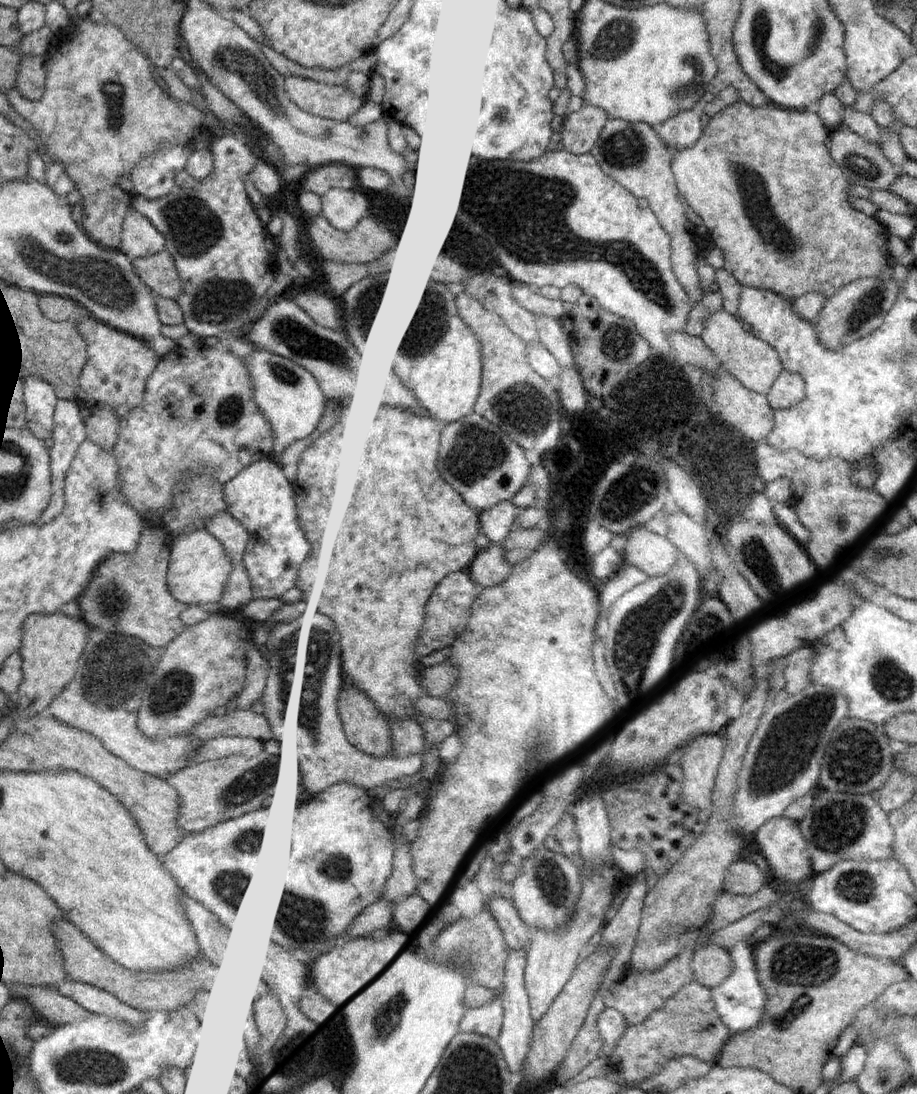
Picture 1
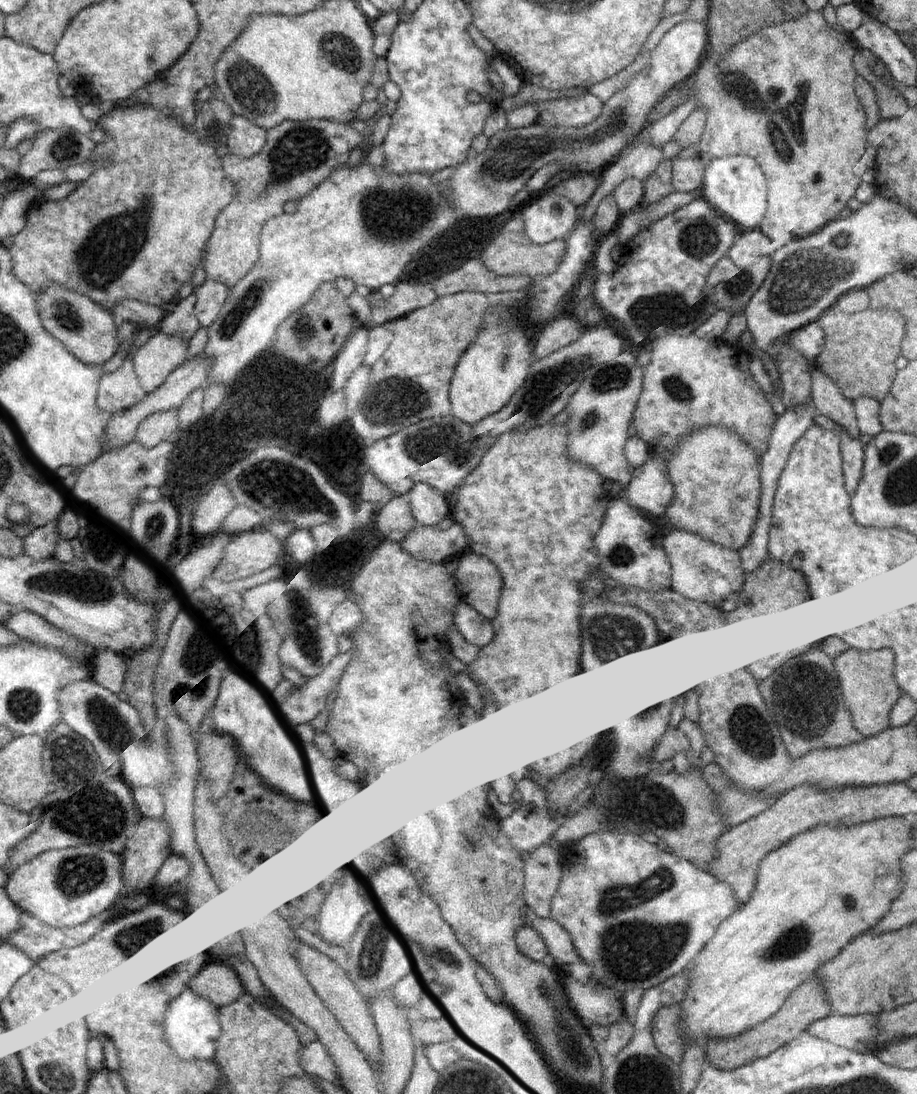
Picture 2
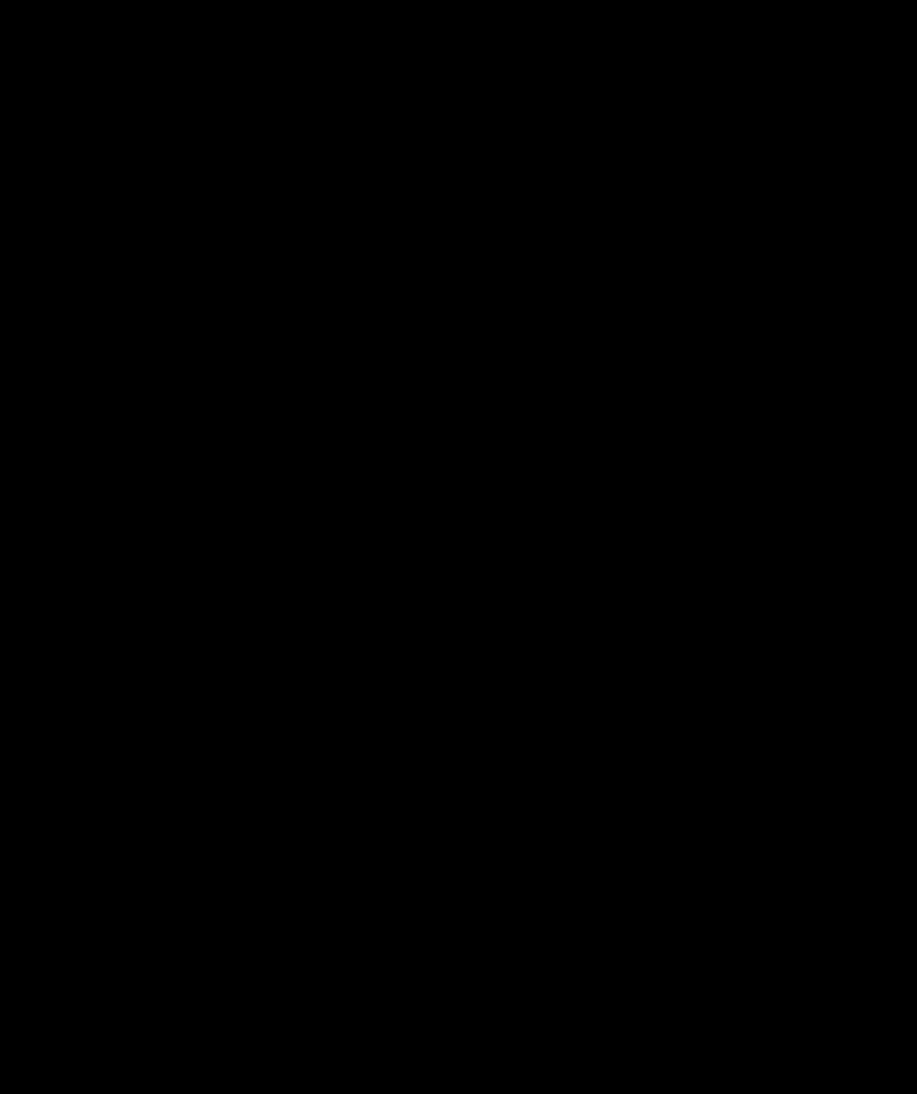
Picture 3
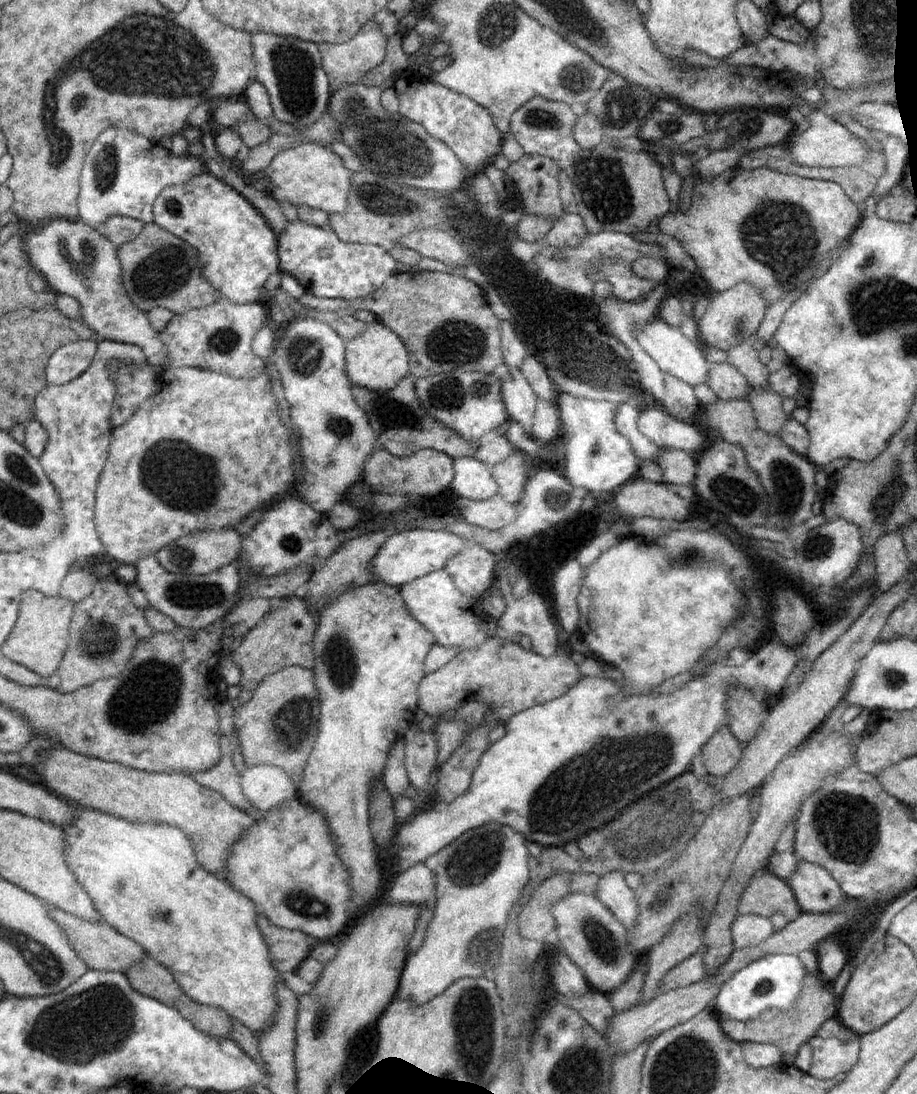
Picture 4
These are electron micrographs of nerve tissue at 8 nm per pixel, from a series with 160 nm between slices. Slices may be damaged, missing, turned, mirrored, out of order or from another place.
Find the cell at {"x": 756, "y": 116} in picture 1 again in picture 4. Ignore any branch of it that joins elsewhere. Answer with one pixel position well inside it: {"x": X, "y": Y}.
{"x": 754, "y": 226}

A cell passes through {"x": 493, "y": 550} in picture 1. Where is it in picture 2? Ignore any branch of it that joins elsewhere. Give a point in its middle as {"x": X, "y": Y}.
{"x": 432, "y": 545}

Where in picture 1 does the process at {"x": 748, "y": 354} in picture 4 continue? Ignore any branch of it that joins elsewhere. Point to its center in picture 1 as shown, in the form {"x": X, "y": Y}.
{"x": 751, "y": 360}

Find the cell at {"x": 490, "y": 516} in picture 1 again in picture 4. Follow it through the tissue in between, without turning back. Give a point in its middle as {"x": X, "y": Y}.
{"x": 471, "y": 481}

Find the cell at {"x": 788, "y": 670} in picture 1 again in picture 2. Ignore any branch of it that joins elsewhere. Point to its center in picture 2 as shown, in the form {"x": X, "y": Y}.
{"x": 109, "y": 671}

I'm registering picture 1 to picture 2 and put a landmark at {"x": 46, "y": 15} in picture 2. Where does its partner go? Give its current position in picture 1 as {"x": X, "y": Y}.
{"x": 866, "y": 36}

